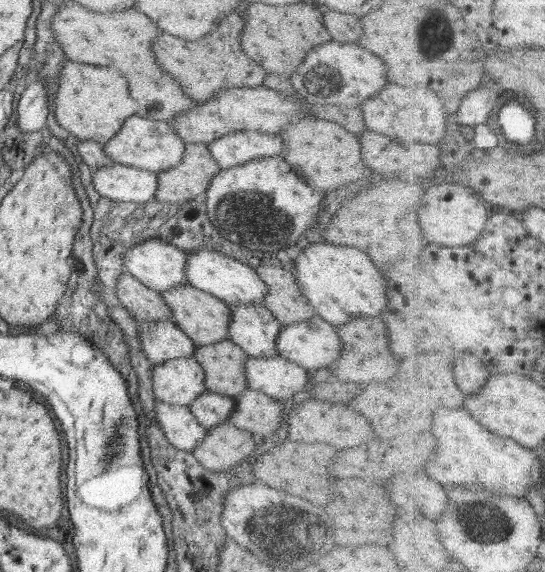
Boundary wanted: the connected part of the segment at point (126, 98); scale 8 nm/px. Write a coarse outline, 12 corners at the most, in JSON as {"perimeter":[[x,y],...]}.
{"perimeter":[[70,60],[57,123],[106,143],[139,105],[112,67]]}

